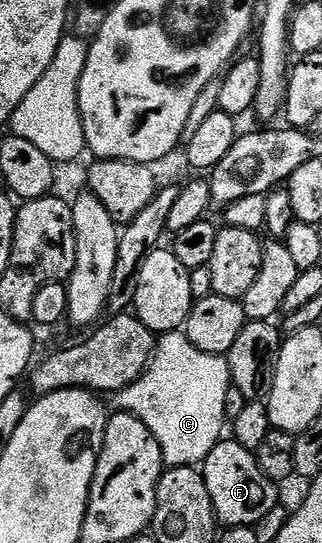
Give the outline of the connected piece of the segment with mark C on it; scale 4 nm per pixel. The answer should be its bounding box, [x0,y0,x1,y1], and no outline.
[115,333,232,467]

